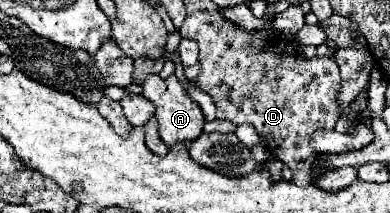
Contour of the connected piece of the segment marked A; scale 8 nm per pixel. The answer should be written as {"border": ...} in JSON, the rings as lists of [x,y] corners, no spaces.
{"border":[[[148,75],[142,83],[142,89],[144,89],[142,95],[156,105],[156,119],[160,123],[158,131],[160,131],[162,141],[168,147],[182,143],[182,141],[194,141],[202,133],[202,125],[204,125],[202,109],[198,107],[198,103],[190,99],[190,95],[186,93],[186,89],[182,87],[176,75],[170,75],[168,79],[162,79],[160,75]]]}

